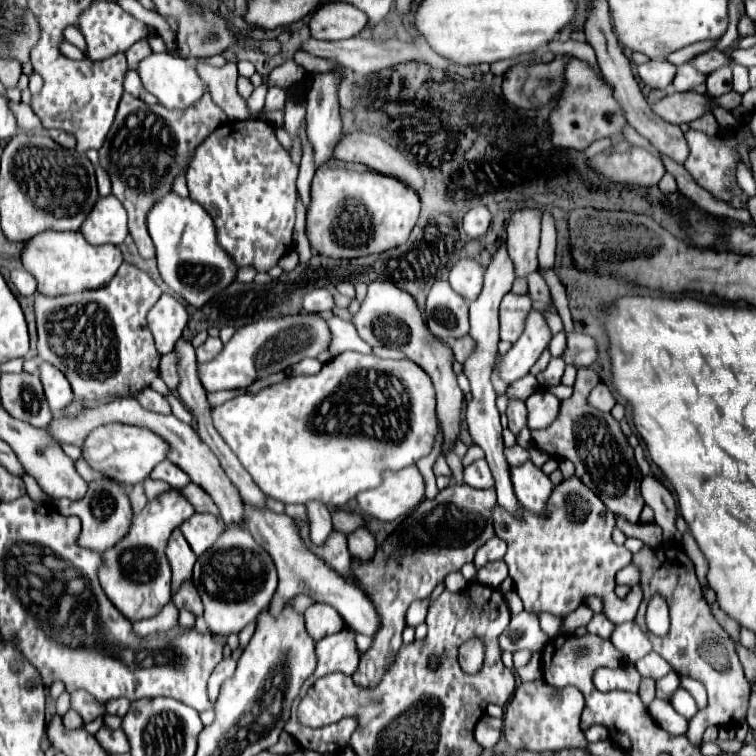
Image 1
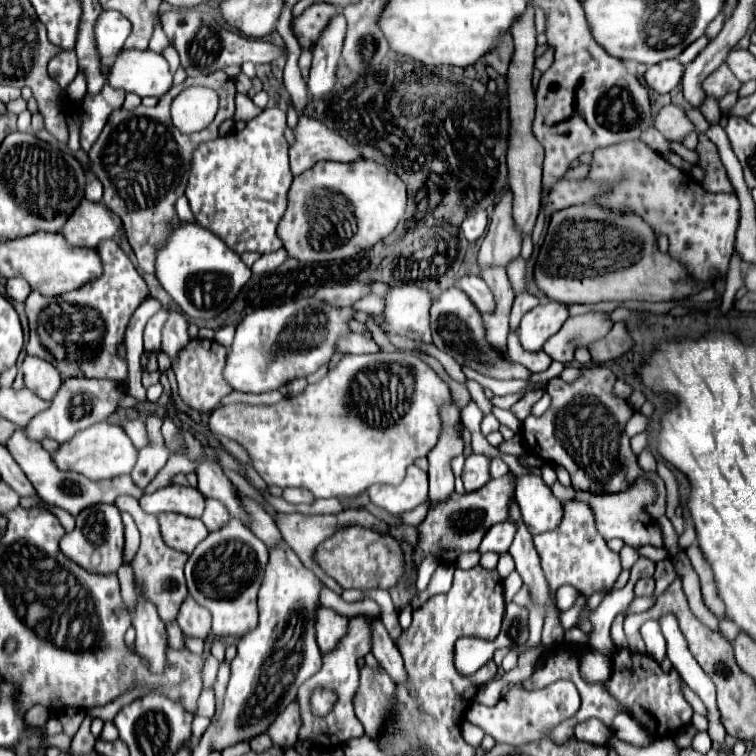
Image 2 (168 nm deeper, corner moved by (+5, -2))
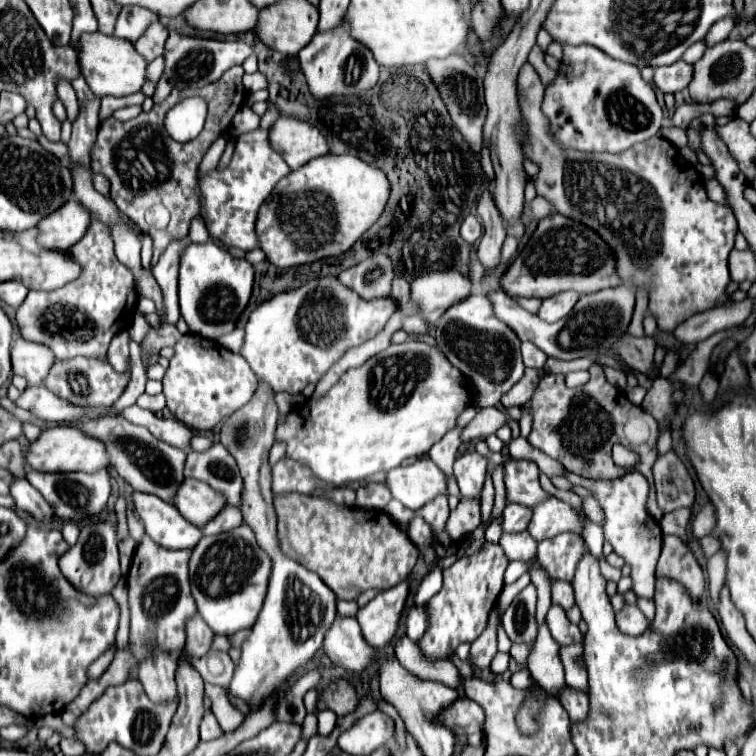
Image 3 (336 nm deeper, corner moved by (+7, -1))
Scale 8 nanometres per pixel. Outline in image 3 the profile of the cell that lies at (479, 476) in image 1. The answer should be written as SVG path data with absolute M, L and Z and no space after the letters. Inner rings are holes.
M474 447L462 453L454 463L454 475L460 485L460 493L464 497L476 497L482 493L484 477L488 469L488 457L480 455Z

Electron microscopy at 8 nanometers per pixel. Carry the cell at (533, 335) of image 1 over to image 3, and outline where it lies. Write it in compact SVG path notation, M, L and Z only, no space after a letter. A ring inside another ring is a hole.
M564 291L562 295L554 295L550 299L544 299L542 307L538 309L536 315L546 323L554 323L554 321L562 319L564 315L568 315L568 311L572 311L578 297L580 295L576 295L574 291Z

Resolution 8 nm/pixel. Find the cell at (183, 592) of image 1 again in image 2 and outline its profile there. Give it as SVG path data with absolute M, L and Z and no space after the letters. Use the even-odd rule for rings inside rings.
M188 596L180 608L178 626L186 636L204 640L210 632L210 612L206 612L206 608L196 604L196 600Z

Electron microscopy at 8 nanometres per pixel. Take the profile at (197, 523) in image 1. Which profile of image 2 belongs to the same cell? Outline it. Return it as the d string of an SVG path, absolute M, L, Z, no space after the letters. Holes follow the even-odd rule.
M160 512L158 524L164 544L186 554L190 554L208 536L208 530L202 520L178 516L174 512Z

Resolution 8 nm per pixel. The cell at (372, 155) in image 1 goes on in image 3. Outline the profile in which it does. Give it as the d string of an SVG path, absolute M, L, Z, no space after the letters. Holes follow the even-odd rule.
M280 117L270 131L272 145L294 171L310 159L322 157L330 151L326 137L314 125L296 117Z

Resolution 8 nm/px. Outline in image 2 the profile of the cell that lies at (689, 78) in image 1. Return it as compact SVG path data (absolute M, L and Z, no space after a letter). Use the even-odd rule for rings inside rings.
M722 64L716 72L712 72L704 82L706 94L714 98L722 98L728 92L738 92L740 88L742 88L742 82L732 74L732 70L726 64Z

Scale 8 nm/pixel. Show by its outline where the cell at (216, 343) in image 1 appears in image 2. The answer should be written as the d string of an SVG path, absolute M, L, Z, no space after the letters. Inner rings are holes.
M192 338L190 344L186 344L186 348L182 348L182 352L178 352L178 360L172 362L176 380L178 380L178 396L182 398L182 402L200 414L208 414L214 408L218 408L220 400L226 394L234 392L234 388L230 388L230 384L226 384L226 380L222 378L224 366L226 366L226 348L224 346L220 346L216 340Z

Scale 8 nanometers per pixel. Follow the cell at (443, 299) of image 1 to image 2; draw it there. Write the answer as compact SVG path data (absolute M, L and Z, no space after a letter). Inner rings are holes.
M448 288L446 292L442 292L432 304L430 318L432 318L430 326L432 326L434 346L450 354L460 366L470 366L472 370L496 380L530 378L530 370L526 366L512 360L502 360L502 356L498 356L498 352L494 352L490 344L486 344L486 328L482 328L482 314L478 312L478 308L474 308L472 300L460 288Z

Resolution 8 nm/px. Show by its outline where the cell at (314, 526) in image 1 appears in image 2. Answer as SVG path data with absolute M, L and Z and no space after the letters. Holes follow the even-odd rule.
M284 488L282 496L290 504L310 504L310 502L314 502L312 492L306 492L304 488Z

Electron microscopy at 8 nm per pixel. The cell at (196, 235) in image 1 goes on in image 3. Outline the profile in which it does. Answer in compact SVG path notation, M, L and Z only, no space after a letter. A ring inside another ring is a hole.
M190 243L180 255L178 295L182 319L188 323L192 333L208 335L218 339L220 335L234 329L240 313L244 311L252 293L254 269L246 259L232 257L226 249L208 243Z

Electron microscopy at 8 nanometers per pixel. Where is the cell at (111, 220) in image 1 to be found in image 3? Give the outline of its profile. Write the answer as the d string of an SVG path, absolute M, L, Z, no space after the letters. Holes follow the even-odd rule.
M70 199L60 211L48 215L44 223L40 223L40 245L56 251L70 251L88 231L92 215L82 203Z

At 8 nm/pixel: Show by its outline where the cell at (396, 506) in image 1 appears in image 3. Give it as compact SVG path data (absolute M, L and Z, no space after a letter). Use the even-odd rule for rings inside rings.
M418 459L414 465L388 471L384 483L390 489L392 497L412 511L418 511L436 495L446 493L444 473L426 459Z

